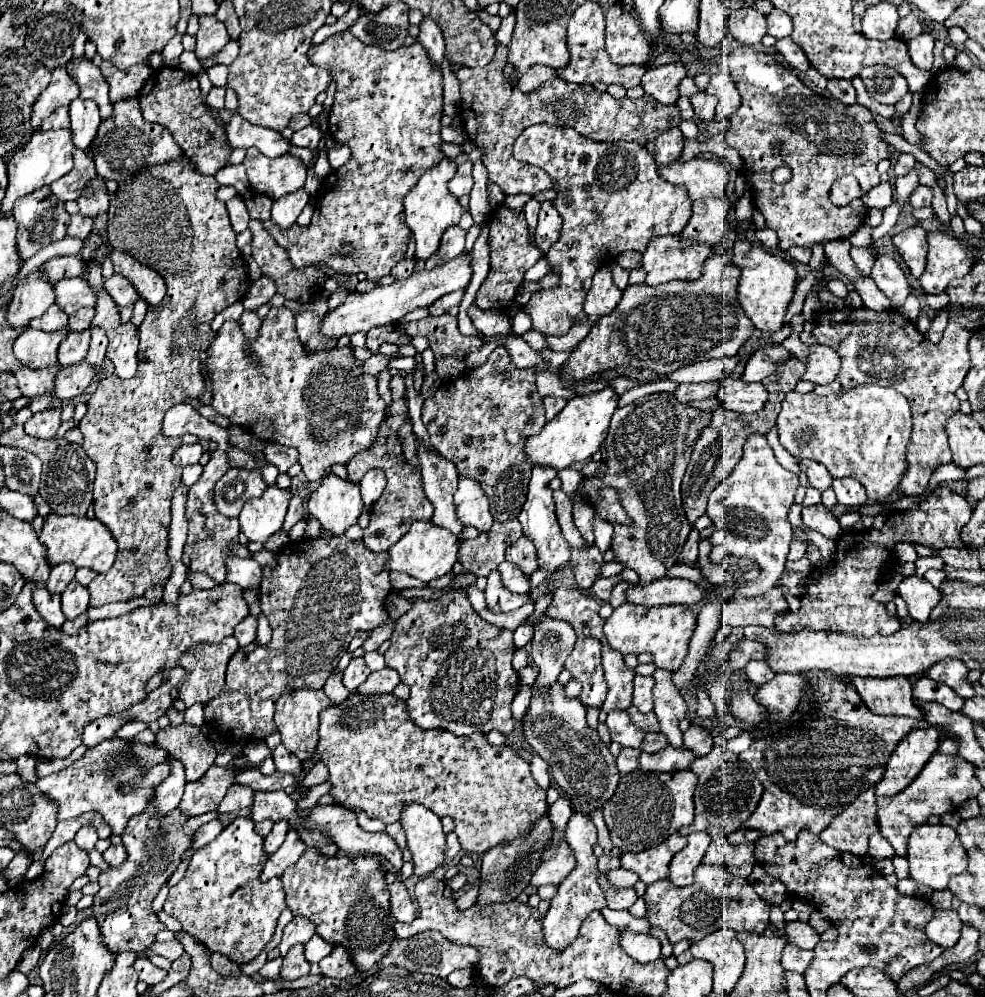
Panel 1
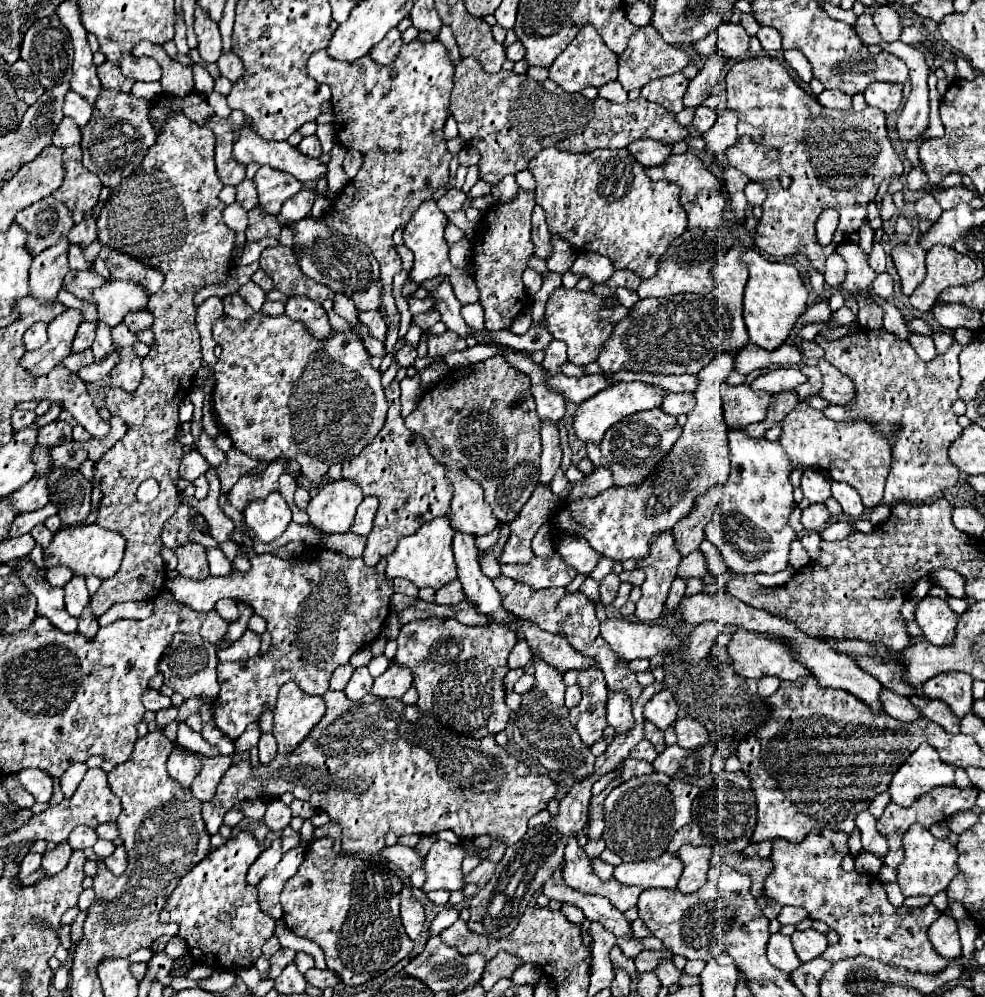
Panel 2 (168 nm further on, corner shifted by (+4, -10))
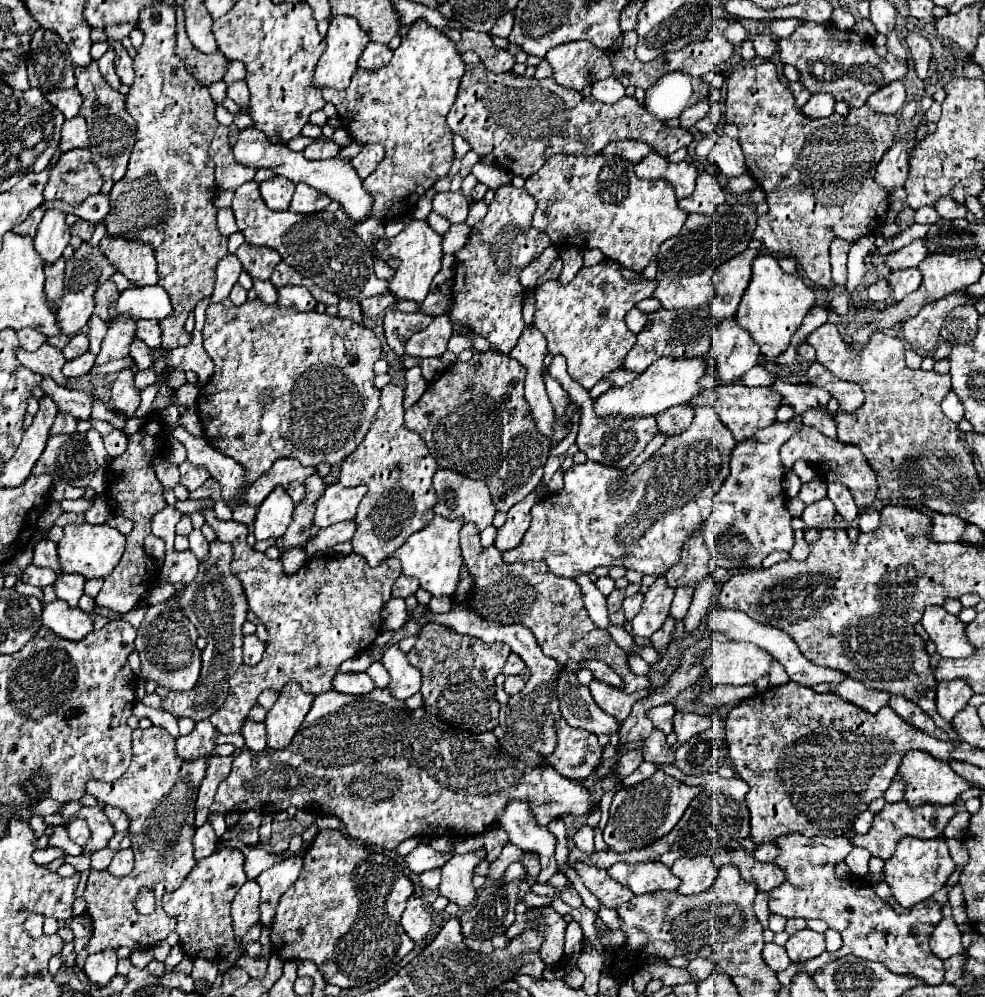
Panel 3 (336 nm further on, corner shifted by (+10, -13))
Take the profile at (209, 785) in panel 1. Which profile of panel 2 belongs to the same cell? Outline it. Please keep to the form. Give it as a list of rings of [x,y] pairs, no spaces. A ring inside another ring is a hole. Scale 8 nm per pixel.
[[[328,690],[324,696],[326,714],[320,724],[308,734],[304,744],[288,756],[278,754],[270,764],[250,766],[250,760],[240,760],[228,768],[218,784],[218,792],[212,802],[202,806],[202,818],[208,826],[208,834],[218,834],[224,814],[244,800],[278,800],[284,792],[292,792],[298,800],[310,802],[314,810],[322,810],[332,822],[342,824],[342,852],[346,854],[374,854],[386,846],[384,836],[394,832],[396,836],[418,834],[430,836],[440,830],[452,830],[458,838],[478,838],[490,834],[490,838],[502,838],[508,846],[518,842],[526,830],[528,820],[546,810],[548,802],[558,796],[558,784],[546,774],[532,774],[528,766],[518,762],[498,746],[494,736],[470,738],[460,736],[444,728],[432,716],[424,716],[416,704],[402,704],[398,698],[364,696],[360,700],[348,700],[344,692]]]

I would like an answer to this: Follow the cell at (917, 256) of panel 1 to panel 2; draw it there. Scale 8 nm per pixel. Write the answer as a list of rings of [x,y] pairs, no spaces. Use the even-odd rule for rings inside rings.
[[[916,242],[898,244],[892,248],[892,260],[900,276],[904,296],[910,296],[916,290],[916,286],[924,280],[924,274],[926,274],[924,258],[926,258],[926,252]]]

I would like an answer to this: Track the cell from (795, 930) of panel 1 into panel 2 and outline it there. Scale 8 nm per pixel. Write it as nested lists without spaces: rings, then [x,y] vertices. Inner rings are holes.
[[[804,930],[804,932],[794,932],[792,934],[792,944],[794,944],[794,952],[798,954],[800,962],[810,962],[812,958],[820,956],[826,948],[828,948],[828,940],[826,934],[820,934],[816,930]]]

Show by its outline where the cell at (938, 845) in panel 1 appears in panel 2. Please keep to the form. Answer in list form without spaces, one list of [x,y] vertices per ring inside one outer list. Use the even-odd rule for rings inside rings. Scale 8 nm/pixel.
[[[914,824],[906,834],[904,834],[904,858],[900,866],[896,868],[898,872],[898,886],[906,898],[910,896],[934,896],[942,890],[948,888],[952,878],[958,874],[958,852],[956,846],[952,846],[948,840],[940,840],[932,836],[924,826]]]

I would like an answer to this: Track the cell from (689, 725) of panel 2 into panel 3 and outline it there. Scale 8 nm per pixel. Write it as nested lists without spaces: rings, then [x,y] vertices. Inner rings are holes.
[[[676,713],[674,715],[674,733],[678,735],[678,743],[690,741],[694,735],[700,735],[710,727],[710,721],[706,717],[694,715],[694,713]]]

